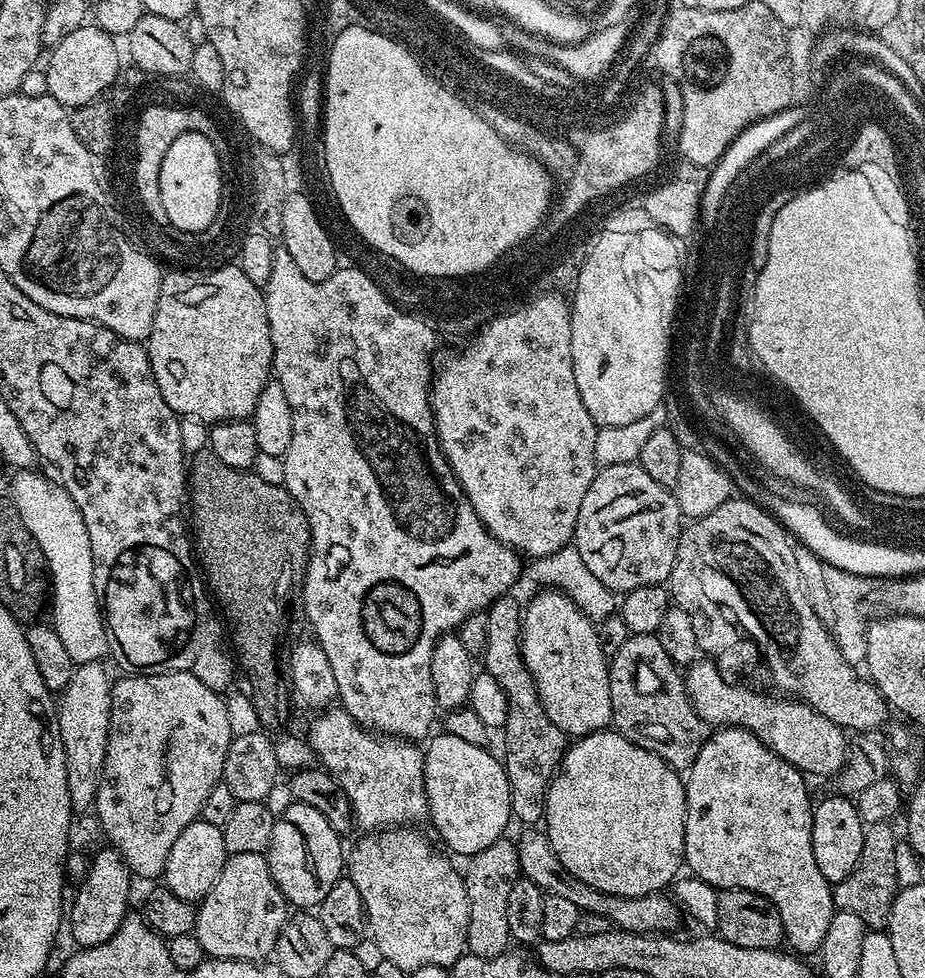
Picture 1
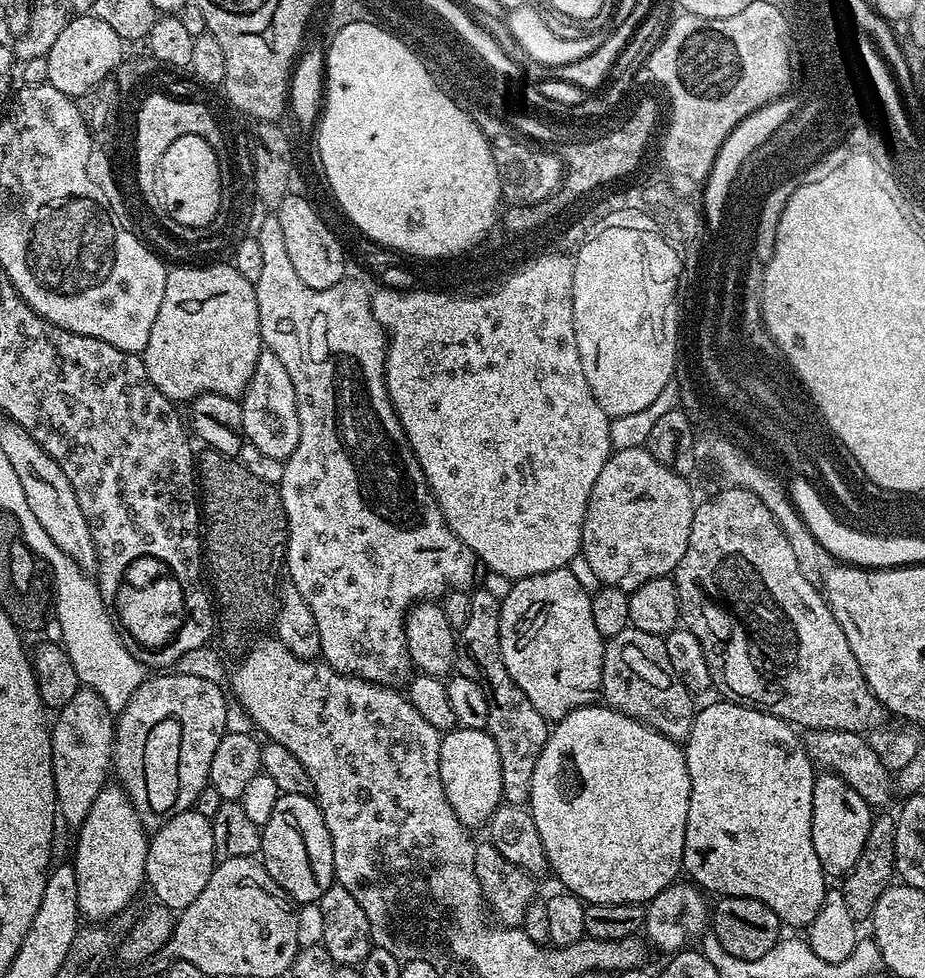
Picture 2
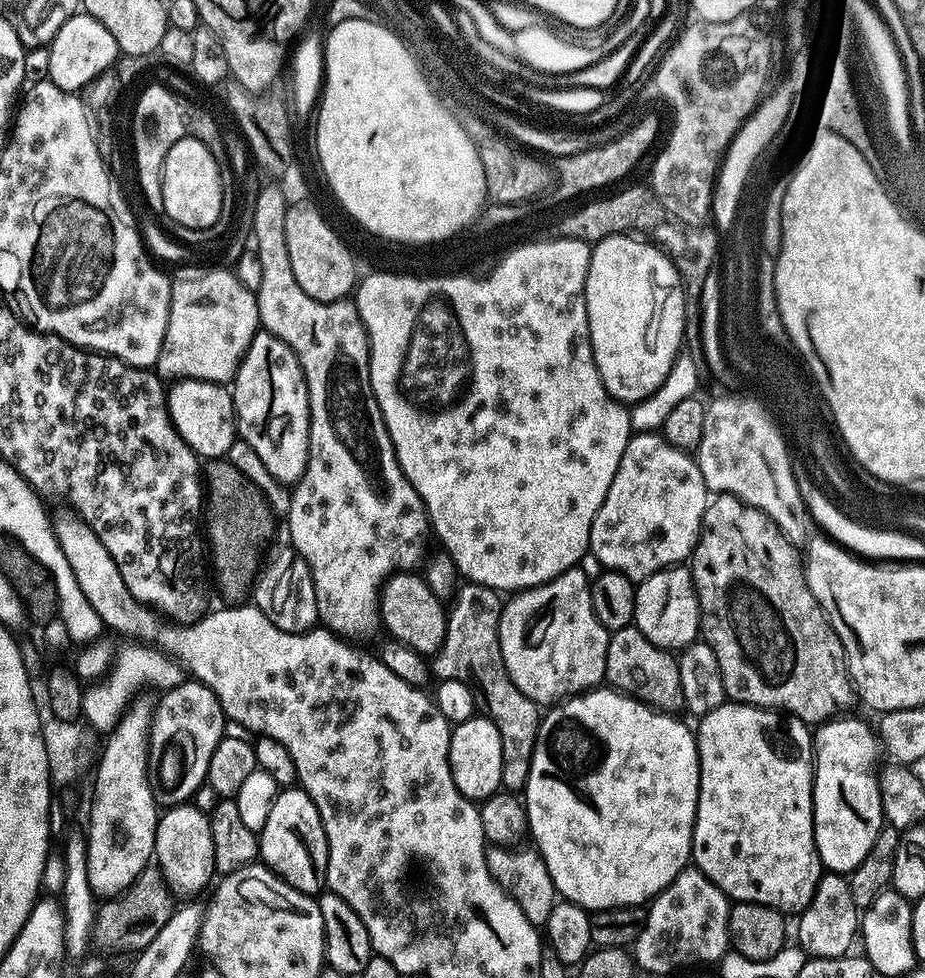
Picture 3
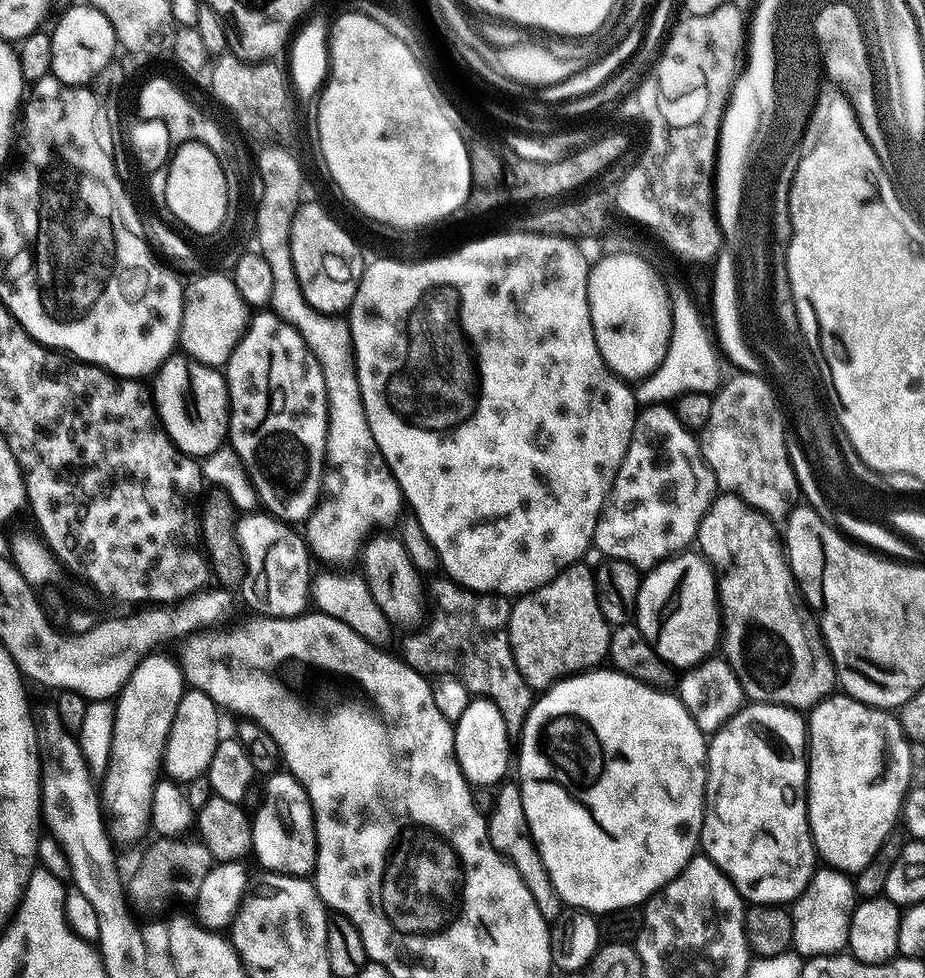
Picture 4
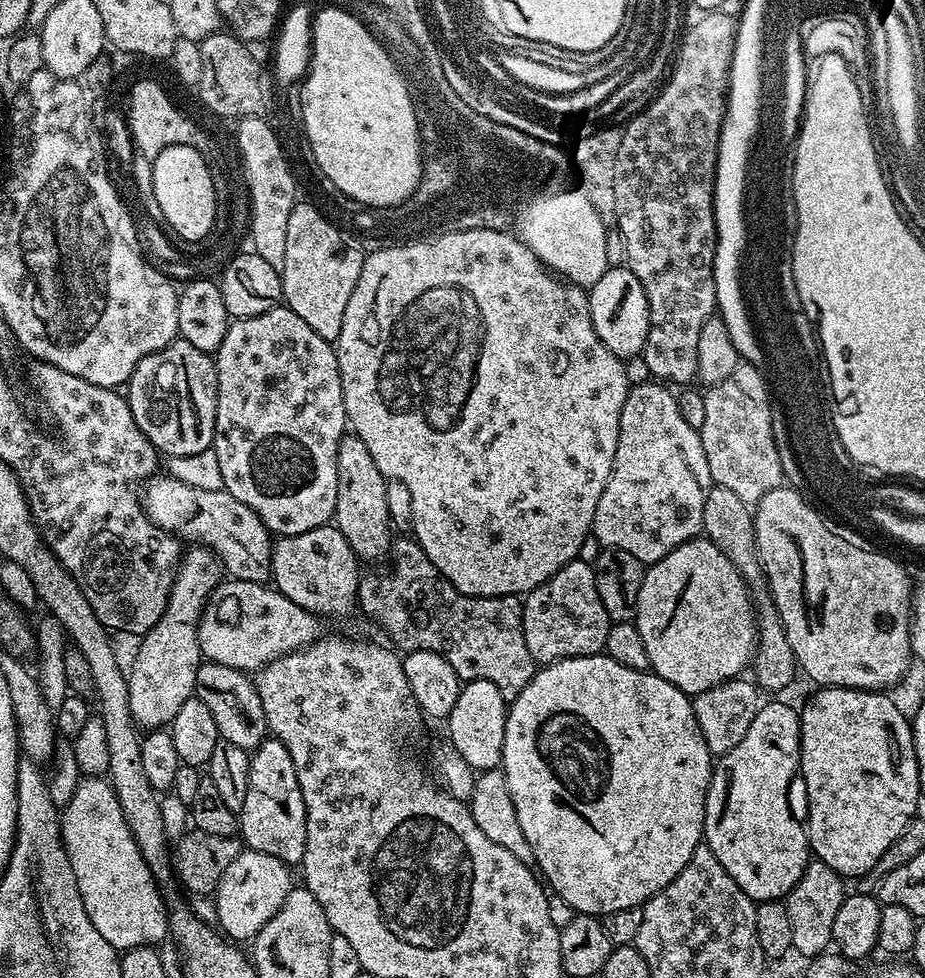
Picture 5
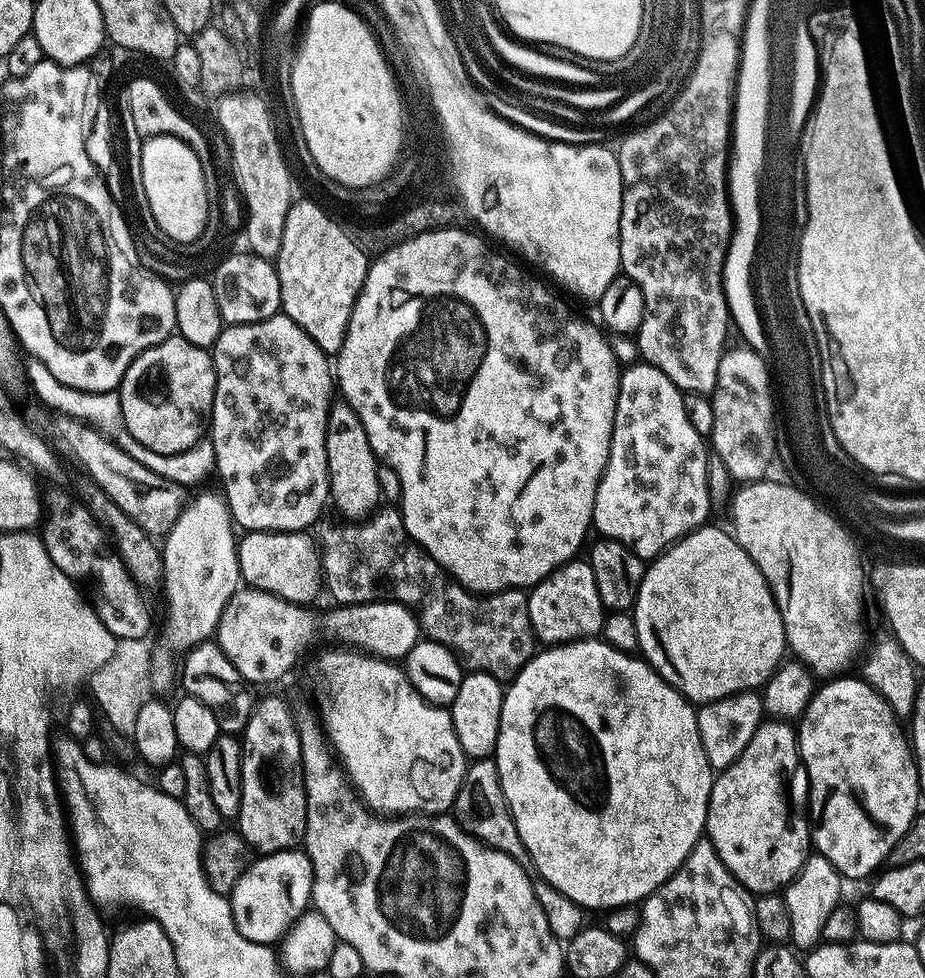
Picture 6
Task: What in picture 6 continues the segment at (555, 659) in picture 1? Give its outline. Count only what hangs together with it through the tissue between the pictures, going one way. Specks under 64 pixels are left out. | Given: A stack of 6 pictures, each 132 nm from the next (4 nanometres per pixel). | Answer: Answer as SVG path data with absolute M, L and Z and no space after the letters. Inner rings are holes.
M587 559L569 560L528 592L528 613L532 635L544 646L571 644L574 640L596 638L604 631L606 609L594 582L594 570Z

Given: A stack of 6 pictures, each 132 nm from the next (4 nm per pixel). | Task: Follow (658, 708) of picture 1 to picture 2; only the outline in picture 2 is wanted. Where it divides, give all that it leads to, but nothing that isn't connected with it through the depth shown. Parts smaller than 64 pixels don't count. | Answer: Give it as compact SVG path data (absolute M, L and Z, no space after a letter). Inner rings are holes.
M629 627L622 634L611 637L604 645L602 672L602 700L607 707L634 718L639 724L653 728L658 734L677 742L687 741L692 733L697 705L682 686L682 678L674 674L670 654L666 654L663 639L646 630Z

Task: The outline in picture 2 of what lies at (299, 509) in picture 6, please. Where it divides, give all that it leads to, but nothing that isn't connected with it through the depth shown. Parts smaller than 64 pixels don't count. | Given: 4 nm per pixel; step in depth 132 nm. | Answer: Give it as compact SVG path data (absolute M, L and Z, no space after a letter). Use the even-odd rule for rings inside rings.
M264 350L260 353L254 374L242 397L240 428L247 443L258 446L258 450L262 450L262 454L270 454L270 458L287 461L298 446L300 422L296 409L294 382L290 382L290 374L286 374L286 366L278 362L273 352Z

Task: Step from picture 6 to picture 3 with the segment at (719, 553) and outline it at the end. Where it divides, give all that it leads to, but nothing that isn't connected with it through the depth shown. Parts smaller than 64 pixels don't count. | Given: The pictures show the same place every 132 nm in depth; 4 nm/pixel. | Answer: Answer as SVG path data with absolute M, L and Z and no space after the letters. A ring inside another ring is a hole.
M673 566L655 572L650 578L636 584L636 619L634 626L654 646L669 650L683 650L689 644L697 643L700 631L700 599L691 567Z

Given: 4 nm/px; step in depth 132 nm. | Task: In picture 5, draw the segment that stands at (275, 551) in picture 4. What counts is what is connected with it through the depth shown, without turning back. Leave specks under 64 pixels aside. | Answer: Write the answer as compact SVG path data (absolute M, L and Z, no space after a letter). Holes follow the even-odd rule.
M157 474L147 481L146 487L148 489L143 489L142 492L142 507L144 513L147 514L151 519L152 523L159 526L159 528L164 529L165 532L169 534L175 534L181 541L187 542L187 540L192 540L199 542L201 545L207 546L220 557L220 563L222 565L223 571L227 573L229 577L233 580L245 580L246 582L254 582L255 584L263 584L272 575L272 550L274 547L273 537L268 531L268 527L261 522L254 510L250 510L250 506L246 506L242 502L238 502L238 498L234 498L229 492L223 490L198 490L195 486L186 486L186 482L178 482L174 477L167 474Z

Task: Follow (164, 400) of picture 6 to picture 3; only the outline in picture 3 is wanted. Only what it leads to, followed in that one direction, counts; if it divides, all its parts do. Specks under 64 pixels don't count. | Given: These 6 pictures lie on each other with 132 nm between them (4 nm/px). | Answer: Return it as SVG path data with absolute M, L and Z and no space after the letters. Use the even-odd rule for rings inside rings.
M182 380L167 389L168 413L178 434L200 458L227 457L230 446L238 438L236 411L231 391L225 385L209 380Z

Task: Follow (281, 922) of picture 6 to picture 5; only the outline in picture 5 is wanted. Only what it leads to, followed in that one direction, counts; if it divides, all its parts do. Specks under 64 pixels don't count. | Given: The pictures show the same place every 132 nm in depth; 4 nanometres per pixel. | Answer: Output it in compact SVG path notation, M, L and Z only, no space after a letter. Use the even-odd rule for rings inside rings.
M242 850L230 866L226 866L226 874L222 874L222 882L218 882L214 893L214 920L219 931L229 941L251 941L278 914L282 902L286 902L288 893L294 887L289 865L278 858L270 858L270 854L262 854L251 850Z

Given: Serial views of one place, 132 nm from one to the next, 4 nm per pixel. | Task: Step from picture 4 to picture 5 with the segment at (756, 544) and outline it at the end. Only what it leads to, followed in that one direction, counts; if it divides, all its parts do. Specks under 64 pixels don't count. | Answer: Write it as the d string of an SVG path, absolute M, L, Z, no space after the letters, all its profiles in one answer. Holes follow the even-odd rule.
M715 486L708 488L706 506L704 507L703 535L707 539L712 540L714 546L718 546L718 550L722 550L722 554L726 554L726 558L730 558L730 562L734 562L734 566L740 571L740 576L744 580L744 583L750 589L750 595L756 609L756 622L758 625L758 651L754 657L754 669L756 668L754 680L765 693L776 692L772 694L780 694L780 691L783 688L790 687L792 679L798 676L798 665L794 656L794 650L790 650L790 642L786 638L786 630L782 626L779 614L776 612L776 605L773 604L772 597L768 591L764 578L764 570L760 567L760 560L756 557L756 539L754 538L752 518L753 513L750 511L749 505L744 504L742 498L738 498L738 494L733 494L733 492L725 488L717 488Z

